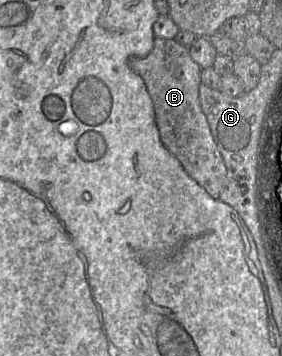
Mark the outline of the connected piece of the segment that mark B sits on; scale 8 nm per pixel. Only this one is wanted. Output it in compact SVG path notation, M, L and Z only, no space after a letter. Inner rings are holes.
M154 37L150 53L145 58L130 57L128 66L143 79L146 85L153 102L156 124L164 146L177 158L192 179L203 187L212 198L218 199L225 182L226 166L213 140L206 116L201 109L199 101L200 66L191 59L188 49L174 39L157 37Z

